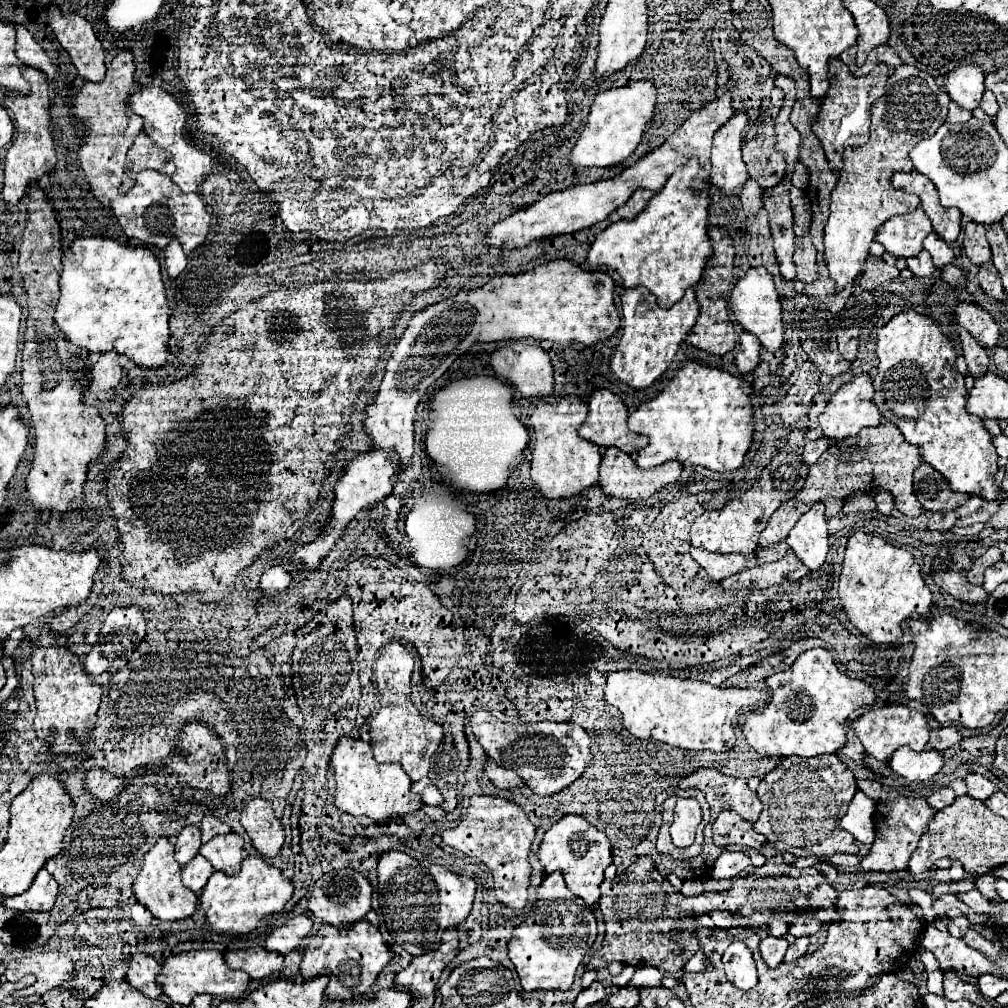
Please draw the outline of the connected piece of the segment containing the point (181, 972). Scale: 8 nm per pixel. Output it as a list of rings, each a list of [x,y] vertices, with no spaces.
[[[190,950],[182,954],[168,956],[162,964],[162,972],[158,974],[158,982],[162,986],[162,992],[182,1006],[188,1006],[196,994],[210,994],[210,996],[224,996],[226,1000],[238,1000],[248,982],[250,976],[242,970],[232,970],[226,966],[224,956],[218,950]]]

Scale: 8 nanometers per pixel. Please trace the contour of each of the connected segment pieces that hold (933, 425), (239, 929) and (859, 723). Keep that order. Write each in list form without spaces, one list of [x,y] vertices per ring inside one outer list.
[[[912,310],[902,312],[894,316],[884,328],[878,330],[878,374],[874,378],[874,404],[878,406],[880,414],[896,424],[904,438],[910,444],[916,444],[920,448],[920,456],[926,464],[934,466],[946,480],[948,486],[954,492],[964,492],[970,496],[978,496],[982,500],[1004,500],[1006,494],[1000,486],[994,484],[994,476],[998,472],[998,454],[992,446],[992,436],[982,426],[982,420],[968,414],[966,404],[966,388],[964,388],[964,376],[956,372],[956,354],[952,342],[942,334],[940,326],[928,318],[920,316]]]
[[[248,856],[242,860],[242,870],[236,876],[226,876],[222,872],[214,872],[208,884],[202,888],[200,906],[206,910],[206,922],[216,932],[232,932],[232,934],[248,934],[258,926],[258,922],[266,914],[276,914],[284,908],[284,904],[292,898],[294,884],[284,878],[282,870],[268,864],[260,856]]]
[[[888,704],[884,708],[872,708],[872,710],[864,712],[860,718],[856,718],[852,722],[852,728],[854,728],[856,736],[860,738],[864,750],[882,762],[886,762],[892,756],[892,752],[900,746],[910,746],[912,750],[922,752],[930,738],[930,726],[928,726],[926,716],[920,712],[914,712],[902,704]]]

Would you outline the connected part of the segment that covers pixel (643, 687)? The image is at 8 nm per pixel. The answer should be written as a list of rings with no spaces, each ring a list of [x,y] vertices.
[[[620,670],[608,674],[604,699],[608,705],[622,712],[624,727],[632,736],[640,738],[634,740],[650,744],[652,750],[673,750],[673,747],[678,747],[684,750],[728,752],[736,748],[738,740],[748,744],[737,727],[738,712],[740,708],[758,707],[758,703],[762,703],[760,693],[752,688],[718,688],[708,682],[646,674],[640,670]]]

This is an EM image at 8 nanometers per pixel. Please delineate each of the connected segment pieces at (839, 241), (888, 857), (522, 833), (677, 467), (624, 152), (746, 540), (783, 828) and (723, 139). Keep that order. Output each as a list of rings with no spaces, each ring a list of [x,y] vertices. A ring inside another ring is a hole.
[[[906,64],[898,66],[888,78],[888,86],[886,94],[872,106],[870,140],[864,146],[844,150],[844,168],[840,170],[838,184],[832,190],[830,218],[824,230],[824,260],[836,288],[844,288],[862,276],[864,262],[870,254],[868,248],[882,222],[918,208],[920,198],[916,194],[896,190],[890,184],[890,178],[894,172],[912,172],[914,168],[908,152],[916,146],[916,142],[932,136],[938,126],[946,122],[950,98],[928,72]]]
[[[882,792],[880,800],[876,802],[876,840],[870,852],[862,858],[864,870],[876,872],[898,872],[908,868],[910,854],[916,850],[920,836],[928,830],[928,822],[936,812],[926,804],[926,798],[906,798],[896,792]]]
[[[472,796],[464,820],[456,828],[444,830],[442,840],[486,864],[494,876],[496,898],[512,910],[520,910],[526,906],[526,892],[530,884],[532,868],[528,862],[528,852],[534,832],[532,822],[516,802],[498,796]]]
[[[608,448],[606,454],[602,456],[602,464],[600,464],[600,486],[602,486],[602,490],[610,492],[610,496],[616,496],[616,498],[646,500],[652,494],[656,494],[656,490],[662,490],[664,486],[668,486],[668,480],[680,478],[680,474],[682,474],[682,464],[676,460],[660,464],[658,468],[640,470],[628,454],[620,452],[618,448]]]
[[[650,80],[630,82],[622,88],[598,94],[582,136],[578,138],[576,148],[570,152],[570,162],[576,166],[612,166],[624,162],[640,144],[642,134],[654,116],[654,106],[656,86]]]
[[[770,464],[762,470],[762,476],[756,480],[756,484],[740,498],[734,498],[720,510],[710,510],[698,516],[690,528],[690,544],[718,554],[752,554],[770,514],[776,512],[782,502],[786,502],[786,474],[782,474],[782,478],[776,478],[776,482],[772,484]]]
[[[822,754],[812,758],[788,756],[762,778],[756,794],[764,802],[764,810],[754,822],[754,830],[766,836],[766,840],[776,850],[790,852],[794,856],[832,856],[838,852],[858,854],[858,844],[852,838],[852,834],[840,828],[840,816],[846,814],[848,804],[856,794],[856,778],[836,754]]]
[[[736,112],[714,136],[712,144],[712,174],[710,180],[724,194],[738,194],[748,180],[748,168],[742,160],[742,128],[748,116]]]

